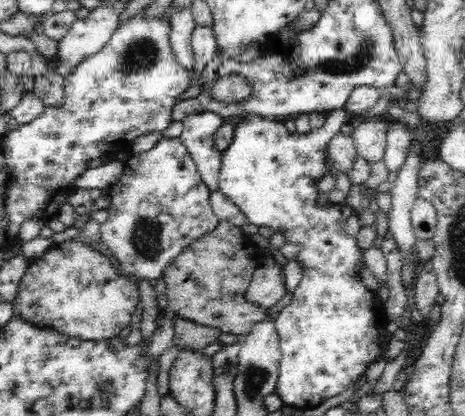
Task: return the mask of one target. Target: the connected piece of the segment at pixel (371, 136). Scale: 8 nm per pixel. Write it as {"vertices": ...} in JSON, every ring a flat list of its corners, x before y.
{"vertices":[[375,115,354,128,351,137,357,156,371,164,384,159,389,121,387,115]]}

